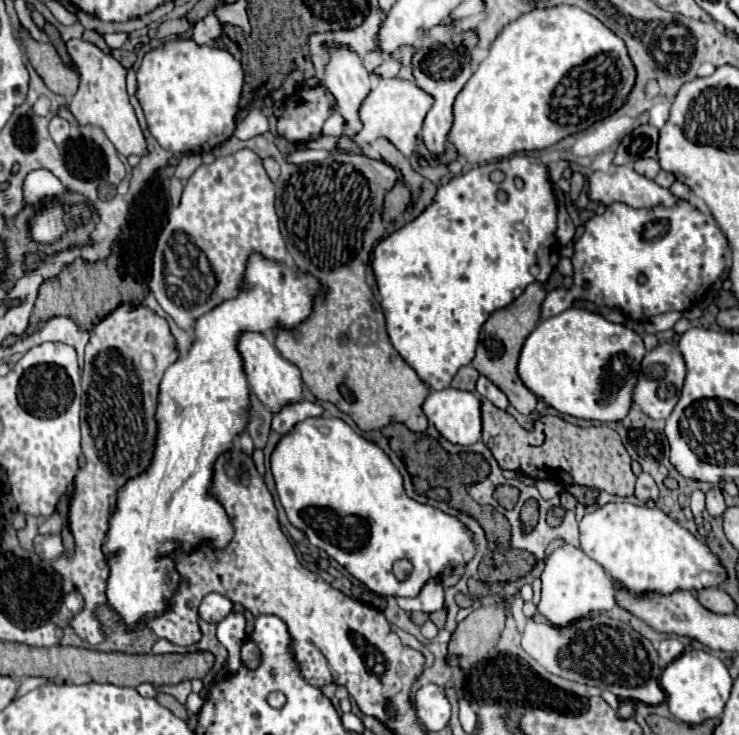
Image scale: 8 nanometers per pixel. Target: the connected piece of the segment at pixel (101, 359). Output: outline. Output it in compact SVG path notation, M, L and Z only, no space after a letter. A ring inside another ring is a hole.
M122 302L106 318L102 318L90 332L84 354L82 386L84 410L82 424L82 452L86 464L74 478L74 494L70 502L70 530L76 540L72 558L60 556L50 566L64 578L64 592L72 586L82 594L84 608L68 626L92 646L100 644L106 634L100 620L94 616L98 604L106 604L106 580L110 576L108 560L102 546L106 542L108 520L116 512L116 492L132 478L144 474L152 464L158 438L156 406L158 386L168 366L178 360L176 340L168 322L144 304Z

